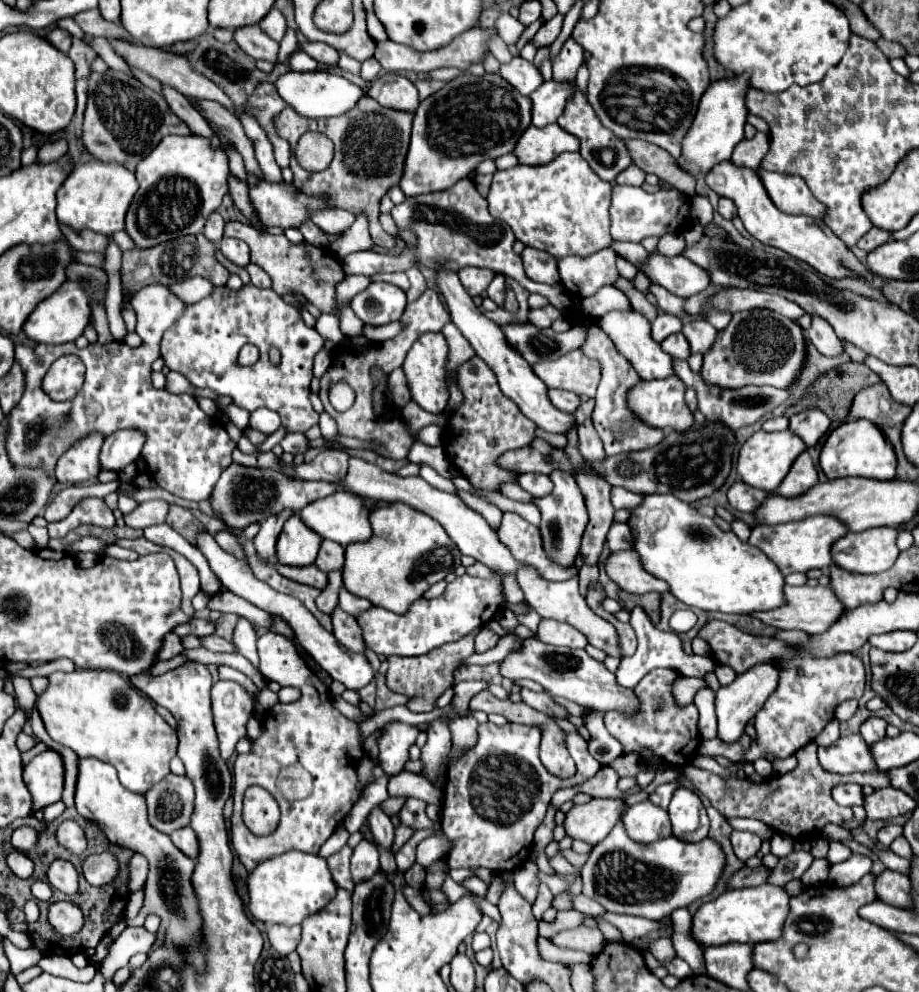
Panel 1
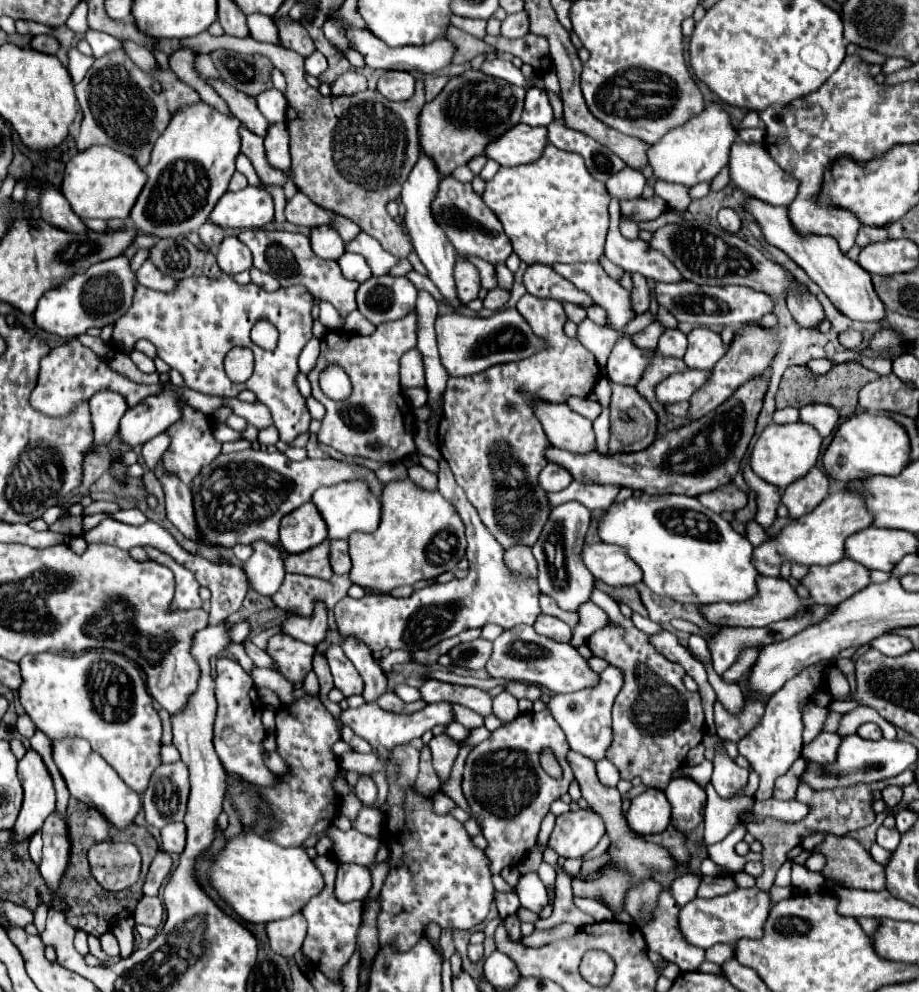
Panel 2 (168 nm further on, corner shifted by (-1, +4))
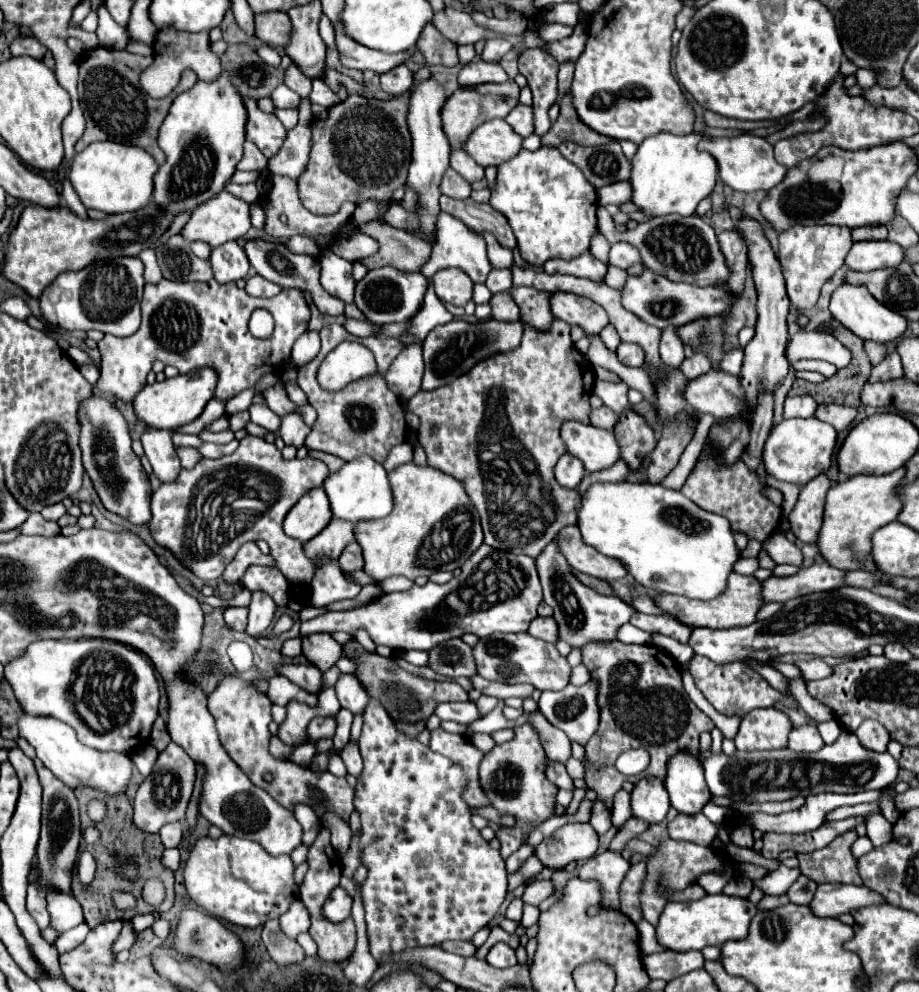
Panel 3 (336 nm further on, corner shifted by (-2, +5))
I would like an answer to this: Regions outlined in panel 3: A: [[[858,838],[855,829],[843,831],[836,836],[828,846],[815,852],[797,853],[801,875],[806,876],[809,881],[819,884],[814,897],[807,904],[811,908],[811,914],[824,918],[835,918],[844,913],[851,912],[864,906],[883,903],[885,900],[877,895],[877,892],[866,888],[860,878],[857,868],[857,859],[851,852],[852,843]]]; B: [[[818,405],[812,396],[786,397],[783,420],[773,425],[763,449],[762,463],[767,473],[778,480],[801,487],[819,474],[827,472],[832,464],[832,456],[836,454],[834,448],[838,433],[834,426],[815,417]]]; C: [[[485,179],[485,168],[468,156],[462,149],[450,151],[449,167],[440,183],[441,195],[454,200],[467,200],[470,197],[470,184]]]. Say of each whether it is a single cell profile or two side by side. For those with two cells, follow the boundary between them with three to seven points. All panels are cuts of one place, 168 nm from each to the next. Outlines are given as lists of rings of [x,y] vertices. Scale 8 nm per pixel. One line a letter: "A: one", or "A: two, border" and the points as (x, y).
A: two, border (819, 885), (824, 882), (862, 885)
B: two, border (814, 417), (798, 417), (783, 419)
C: two, border (448, 167), (454, 169), (469, 184)

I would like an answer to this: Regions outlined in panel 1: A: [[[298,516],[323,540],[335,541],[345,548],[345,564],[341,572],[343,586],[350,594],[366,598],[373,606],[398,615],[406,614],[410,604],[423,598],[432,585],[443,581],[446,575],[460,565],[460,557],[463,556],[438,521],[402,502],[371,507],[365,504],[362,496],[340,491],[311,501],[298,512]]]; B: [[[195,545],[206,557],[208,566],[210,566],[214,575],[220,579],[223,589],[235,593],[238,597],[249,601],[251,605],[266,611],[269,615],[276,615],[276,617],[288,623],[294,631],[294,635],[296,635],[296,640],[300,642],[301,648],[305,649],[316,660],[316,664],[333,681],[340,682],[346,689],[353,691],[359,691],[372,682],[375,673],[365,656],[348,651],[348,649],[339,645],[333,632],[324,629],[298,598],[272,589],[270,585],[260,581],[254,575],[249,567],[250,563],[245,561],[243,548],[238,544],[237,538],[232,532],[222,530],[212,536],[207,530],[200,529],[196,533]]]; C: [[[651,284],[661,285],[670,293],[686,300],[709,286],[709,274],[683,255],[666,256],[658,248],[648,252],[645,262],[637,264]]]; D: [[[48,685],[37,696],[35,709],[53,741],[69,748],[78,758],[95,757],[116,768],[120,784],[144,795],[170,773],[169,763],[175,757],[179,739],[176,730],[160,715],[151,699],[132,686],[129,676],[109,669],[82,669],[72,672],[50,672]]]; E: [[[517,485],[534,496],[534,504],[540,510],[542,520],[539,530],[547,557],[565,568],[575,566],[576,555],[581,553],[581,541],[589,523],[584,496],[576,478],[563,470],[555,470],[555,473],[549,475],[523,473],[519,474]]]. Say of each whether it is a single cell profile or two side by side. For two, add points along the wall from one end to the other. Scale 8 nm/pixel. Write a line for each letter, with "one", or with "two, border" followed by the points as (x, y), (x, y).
A: two, border (373, 507), (368, 516), (372, 529), (371, 535), (363, 541), (351, 542), (345, 548)
B: two, border (213, 535), (215, 540), (224, 549), (244, 559)
C: one
D: one
E: two, border (549, 475), (553, 484), (552, 489), (547, 494), (534, 498)

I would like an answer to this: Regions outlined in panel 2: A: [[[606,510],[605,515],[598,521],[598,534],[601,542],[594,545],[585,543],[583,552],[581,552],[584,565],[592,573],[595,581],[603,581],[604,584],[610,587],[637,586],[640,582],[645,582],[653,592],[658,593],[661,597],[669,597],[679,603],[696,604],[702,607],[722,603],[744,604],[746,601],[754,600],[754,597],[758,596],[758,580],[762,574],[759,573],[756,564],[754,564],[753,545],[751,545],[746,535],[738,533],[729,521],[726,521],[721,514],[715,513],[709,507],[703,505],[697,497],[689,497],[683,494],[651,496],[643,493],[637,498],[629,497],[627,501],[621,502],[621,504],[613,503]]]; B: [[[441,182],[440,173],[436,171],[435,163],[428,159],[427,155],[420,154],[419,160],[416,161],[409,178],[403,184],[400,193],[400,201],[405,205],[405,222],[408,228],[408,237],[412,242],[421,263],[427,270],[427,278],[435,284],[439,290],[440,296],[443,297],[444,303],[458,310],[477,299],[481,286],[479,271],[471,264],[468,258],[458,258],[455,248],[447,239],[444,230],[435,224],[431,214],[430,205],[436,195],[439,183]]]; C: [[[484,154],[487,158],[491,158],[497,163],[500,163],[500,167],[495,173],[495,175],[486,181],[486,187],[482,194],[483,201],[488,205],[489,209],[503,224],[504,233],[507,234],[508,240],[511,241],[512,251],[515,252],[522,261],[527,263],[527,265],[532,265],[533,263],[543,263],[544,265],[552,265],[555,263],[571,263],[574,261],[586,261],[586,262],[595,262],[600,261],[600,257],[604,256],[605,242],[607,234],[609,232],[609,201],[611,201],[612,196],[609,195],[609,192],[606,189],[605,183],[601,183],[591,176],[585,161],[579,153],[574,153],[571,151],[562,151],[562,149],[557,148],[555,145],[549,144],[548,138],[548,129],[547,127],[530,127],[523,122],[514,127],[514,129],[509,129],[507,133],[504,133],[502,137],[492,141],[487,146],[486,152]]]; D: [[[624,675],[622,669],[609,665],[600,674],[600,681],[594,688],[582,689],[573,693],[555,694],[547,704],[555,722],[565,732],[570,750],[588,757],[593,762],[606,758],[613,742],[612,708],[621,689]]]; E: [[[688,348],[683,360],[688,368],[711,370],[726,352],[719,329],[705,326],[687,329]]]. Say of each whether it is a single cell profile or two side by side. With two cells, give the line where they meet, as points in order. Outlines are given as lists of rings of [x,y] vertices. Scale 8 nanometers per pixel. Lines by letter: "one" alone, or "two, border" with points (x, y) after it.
A: two, border (601, 542), (617, 544), (638, 566), (642, 573), (642, 581)
B: two, border (457, 257), (453, 267), (453, 276), (458, 298), (463, 304)
C: two, border (550, 144), (533, 162), (502, 167)
D: one
E: one

